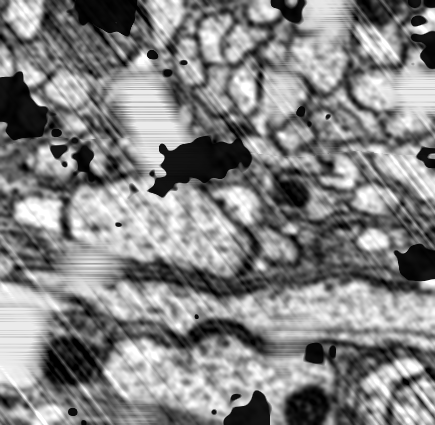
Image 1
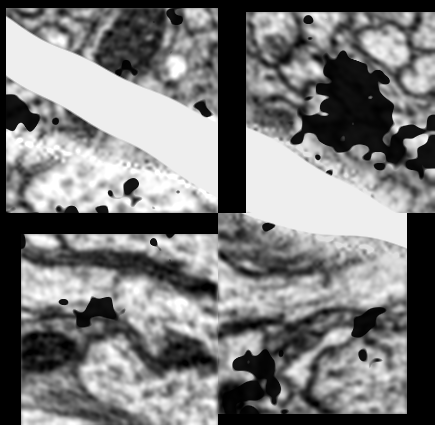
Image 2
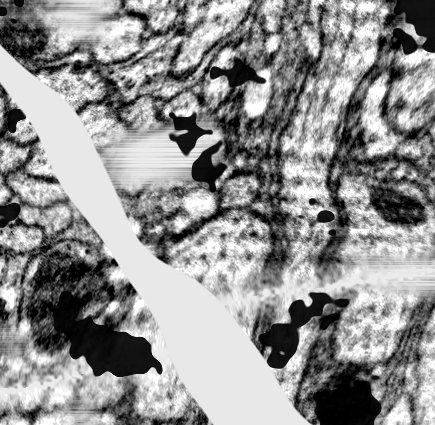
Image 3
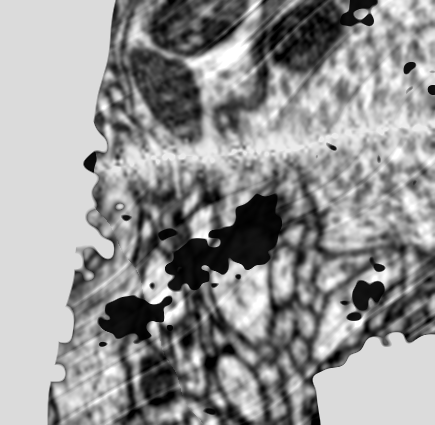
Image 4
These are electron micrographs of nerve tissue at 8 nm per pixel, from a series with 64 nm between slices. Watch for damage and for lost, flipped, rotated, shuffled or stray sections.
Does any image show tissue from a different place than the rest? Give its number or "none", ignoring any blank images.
4

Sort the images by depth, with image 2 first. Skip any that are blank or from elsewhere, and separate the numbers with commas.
2, 3, 1

